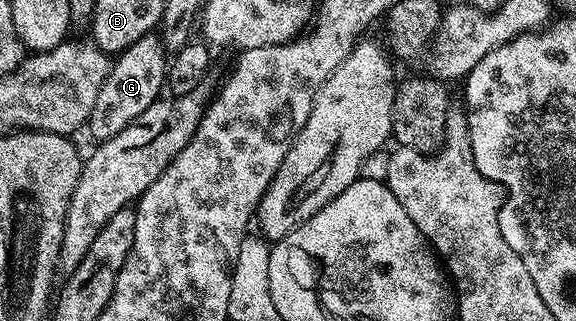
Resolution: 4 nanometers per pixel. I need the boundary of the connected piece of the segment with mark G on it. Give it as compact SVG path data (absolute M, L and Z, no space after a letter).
M150 34L139 38L139 42L127 46L127 50L116 53L115 59L109 65L109 73L103 86L99 86L99 98L95 98L95 106L89 115L87 132L94 136L94 141L114 138L115 134L126 130L131 122L135 122L158 100L166 87L166 71L167 53L161 45L160 35Z

